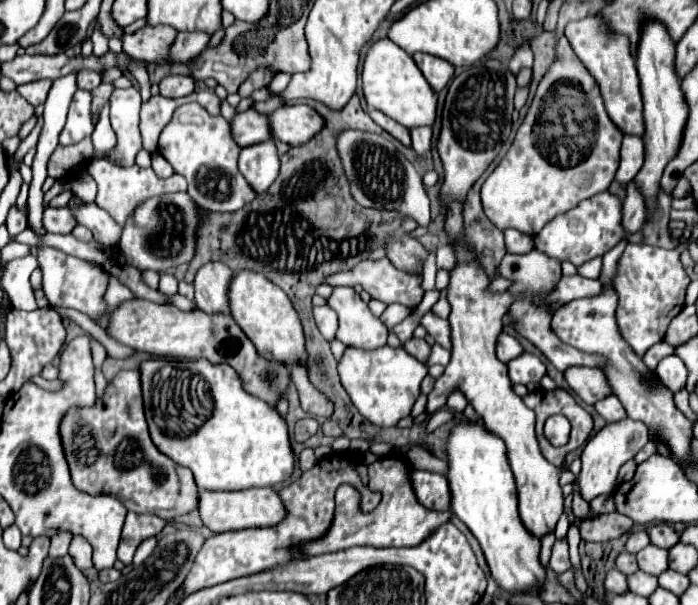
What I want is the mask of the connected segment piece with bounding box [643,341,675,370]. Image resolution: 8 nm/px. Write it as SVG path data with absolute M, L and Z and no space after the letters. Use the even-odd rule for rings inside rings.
M664 341L653 345L647 350L643 359L649 369L655 370L658 363L666 356L674 353L675 348Z

